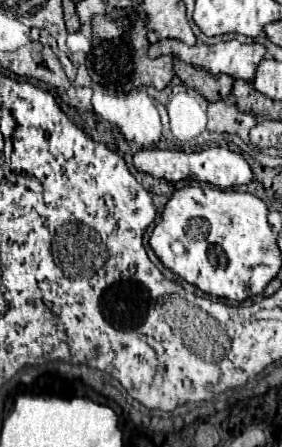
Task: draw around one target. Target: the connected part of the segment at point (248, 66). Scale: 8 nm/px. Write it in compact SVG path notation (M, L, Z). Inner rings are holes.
M166 40L166 50L162 47L161 41L150 46L148 54L151 58L157 58L163 54L172 54L172 56L178 56L182 62L186 64L192 64L192 66L200 66L200 68L206 68L208 72L212 74L228 74L232 78L242 78L246 82L252 82L254 80L254 72L256 72L256 66L258 62L264 58L264 46L258 44L258 42L246 42L242 44L240 40L230 40L230 42L218 42L218 44L194 44L194 46L186 46L184 42L180 40Z

